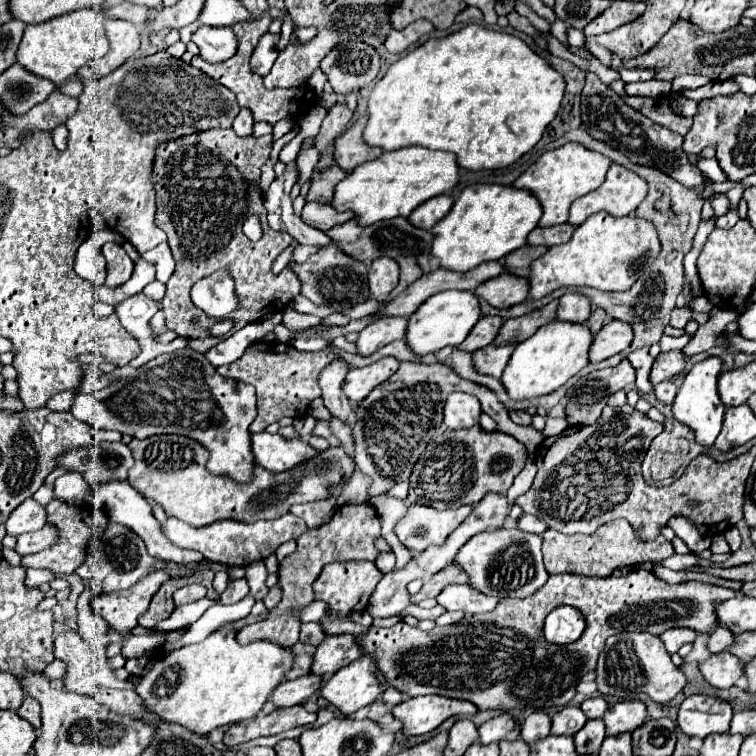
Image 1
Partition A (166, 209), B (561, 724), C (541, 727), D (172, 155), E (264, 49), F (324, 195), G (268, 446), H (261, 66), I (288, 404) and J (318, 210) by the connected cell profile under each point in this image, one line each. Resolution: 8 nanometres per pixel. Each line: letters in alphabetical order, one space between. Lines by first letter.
A D
B
C
E H
F
G
I
J

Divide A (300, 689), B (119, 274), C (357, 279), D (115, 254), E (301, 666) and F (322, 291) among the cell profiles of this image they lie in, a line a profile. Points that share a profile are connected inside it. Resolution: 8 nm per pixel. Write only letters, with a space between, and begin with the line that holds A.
A
B D
C F
E

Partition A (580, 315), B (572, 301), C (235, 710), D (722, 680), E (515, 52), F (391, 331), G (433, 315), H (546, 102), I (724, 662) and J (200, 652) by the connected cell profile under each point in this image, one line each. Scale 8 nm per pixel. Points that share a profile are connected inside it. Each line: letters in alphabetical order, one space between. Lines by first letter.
A B
C J
D I
E H
F
G

